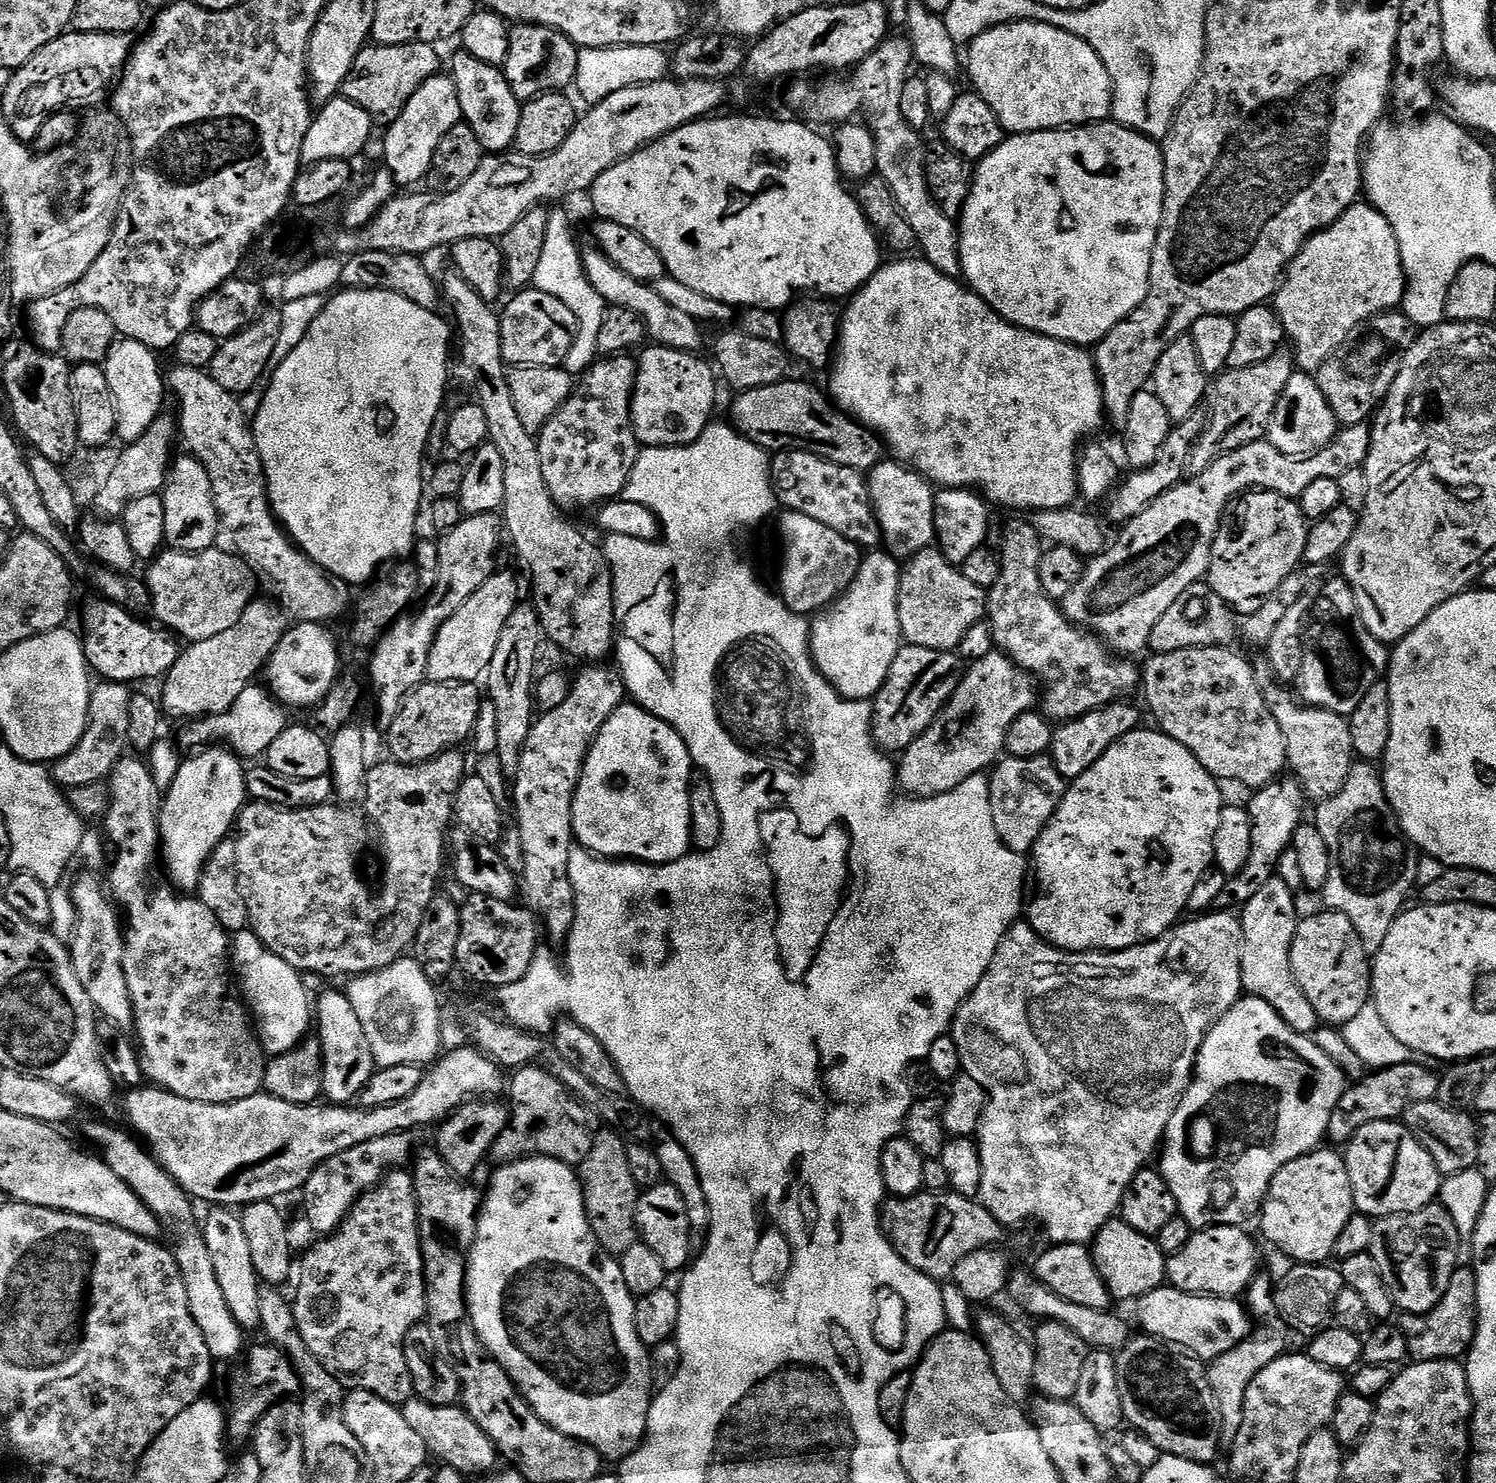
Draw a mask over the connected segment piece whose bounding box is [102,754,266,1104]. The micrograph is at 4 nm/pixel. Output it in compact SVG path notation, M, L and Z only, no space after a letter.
M128 754L114 766L111 777L106 784L108 790L108 812L102 817L102 824L104 824L104 826L102 825L102 833L103 839L110 845L111 851L112 848L116 851L113 856L112 853L110 856L110 866L112 862L112 869L108 872L108 880L106 878L106 888L110 893L111 899L119 905L123 915L126 917L124 965L126 966L126 986L130 986L132 1008L136 1012L134 1033L136 1032L137 1037L135 1036L135 1039L138 1041L140 1069L144 1071L145 1077L147 1077L155 1087L165 1088L168 1092L178 1094L178 1098L190 1098L190 1102L229 1104L235 1100L250 1098L263 1089L266 1053L260 1044L257 1029L250 1019L250 1013L247 1007L241 1003L237 993L234 991L234 980L230 975L230 936L226 929L218 922L218 918L215 914L195 895L181 894L171 883L165 882L165 884L163 884L163 882L156 877L156 860L158 864L162 856L162 841L160 838L162 790L157 787L154 782L151 767L149 767L145 761L143 764L139 759L143 760L139 755Z

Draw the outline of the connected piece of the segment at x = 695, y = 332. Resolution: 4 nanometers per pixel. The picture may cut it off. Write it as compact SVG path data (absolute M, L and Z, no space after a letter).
M595 246L589 248L589 252L587 249L583 253L586 278L590 278L590 286L594 286L598 294L602 294L605 305L630 310L630 314L638 314L638 318L642 318L644 323L647 339L655 342L659 347L673 348L683 352L699 353L701 351L704 336L700 333L702 328L697 320L689 318L684 312L670 306L670 302L665 302L657 294L653 285L643 284L630 278L630 274L625 274L618 266L614 266L610 258L606 258L606 254L602 254L599 248Z

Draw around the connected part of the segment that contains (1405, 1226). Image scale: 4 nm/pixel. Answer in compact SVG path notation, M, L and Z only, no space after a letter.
M1433 1202L1417 1212L1377 1219L1372 1229L1374 1238L1370 1251L1374 1262L1378 1262L1378 1274L1382 1274L1382 1282L1386 1282L1386 1290L1390 1290L1393 1305L1401 1313L1413 1316L1420 1316L1424 1312L1434 1310L1442 1294L1446 1294L1446 1286L1450 1286L1450 1278L1458 1267L1460 1259L1462 1241L1458 1234L1458 1226L1454 1226L1454 1218L1450 1218L1443 1204Z

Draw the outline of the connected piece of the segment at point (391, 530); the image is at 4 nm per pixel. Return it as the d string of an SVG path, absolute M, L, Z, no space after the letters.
M344 288L337 291L312 322L302 342L294 347L281 365L274 368L270 376L272 385L263 389L260 409L250 424L256 449L264 463L268 501L272 503L276 519L300 551L306 553L329 576L349 586L367 585L385 566L401 558L411 557L408 555L416 544L416 519L420 516L420 503L426 497L424 451L428 448L432 427L440 416L440 407L444 404L444 387L448 384L448 324L436 314L433 309L410 302L410 298L402 298L402 294L386 290Z

